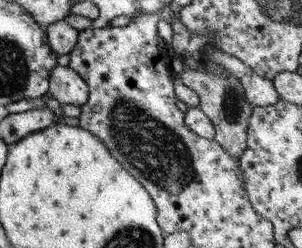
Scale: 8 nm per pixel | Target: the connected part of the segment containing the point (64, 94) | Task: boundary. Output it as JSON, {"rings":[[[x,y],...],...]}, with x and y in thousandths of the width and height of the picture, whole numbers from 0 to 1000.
{"rings":[[[189,258],[162,302],[162,375],[205,423],[238,419],[272,431],[295,395],[295,351],[281,319],[228,262]]]}

